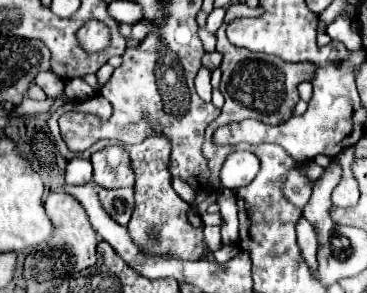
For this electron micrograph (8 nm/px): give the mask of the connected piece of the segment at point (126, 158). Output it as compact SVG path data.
M112 145L96 151L90 157L94 165L94 181L104 189L134 187L134 171L130 167L130 155L120 147Z

